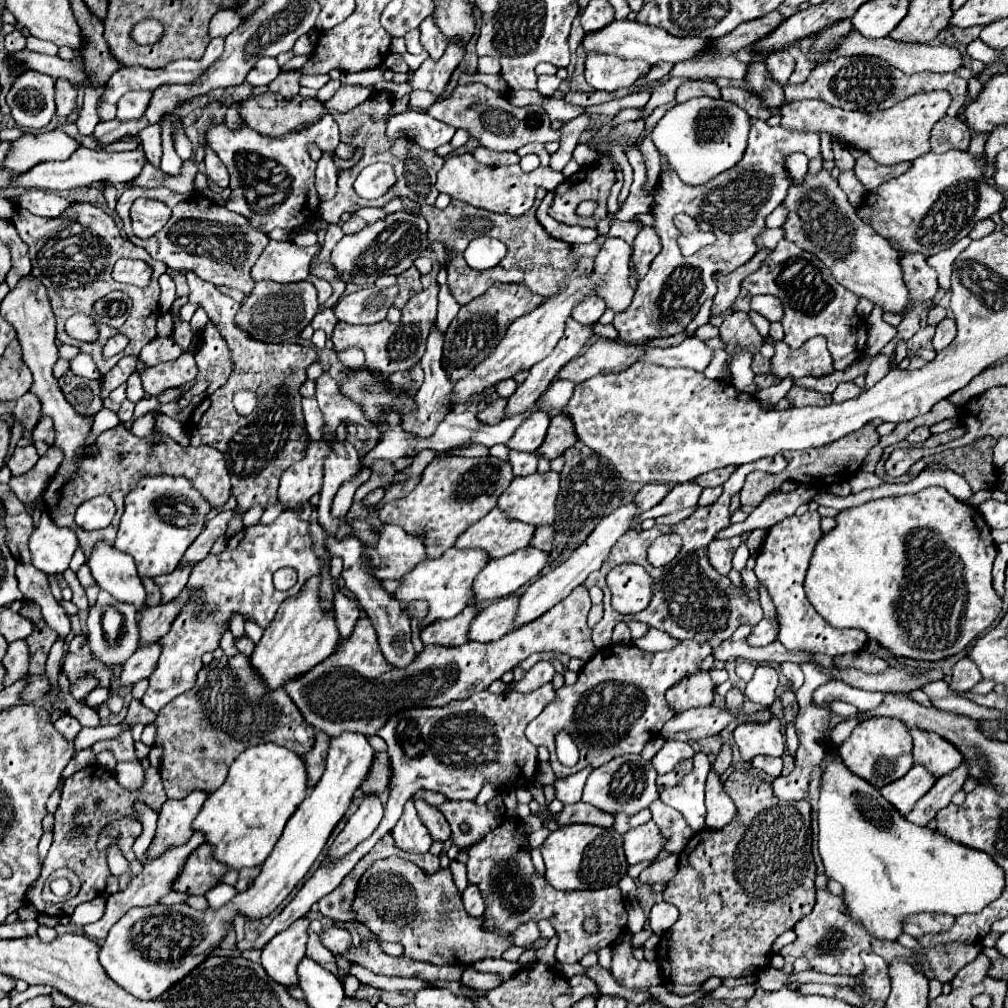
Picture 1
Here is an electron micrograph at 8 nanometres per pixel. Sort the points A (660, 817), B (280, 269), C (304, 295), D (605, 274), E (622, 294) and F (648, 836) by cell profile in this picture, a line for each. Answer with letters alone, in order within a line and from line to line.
A
B
C
D E
F

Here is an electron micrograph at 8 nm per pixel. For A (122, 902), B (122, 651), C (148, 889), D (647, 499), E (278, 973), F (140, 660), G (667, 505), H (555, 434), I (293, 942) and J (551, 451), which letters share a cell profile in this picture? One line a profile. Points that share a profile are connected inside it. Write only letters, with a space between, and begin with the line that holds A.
A C
B
D
E I
F
G
H J

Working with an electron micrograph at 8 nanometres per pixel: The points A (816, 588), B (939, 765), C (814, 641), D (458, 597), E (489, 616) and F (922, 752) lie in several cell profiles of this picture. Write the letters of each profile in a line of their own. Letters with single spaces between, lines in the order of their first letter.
A
B F
C
D
E

